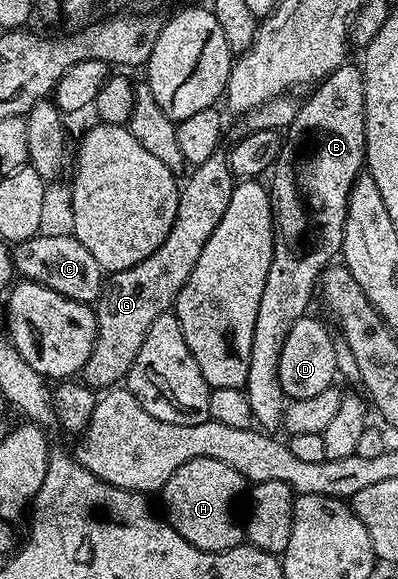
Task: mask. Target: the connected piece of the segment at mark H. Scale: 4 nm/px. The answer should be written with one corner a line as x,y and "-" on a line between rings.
213,459
186,461
166,481
162,492
167,523
190,545
203,551
228,551
242,543
242,531
232,524
232,502
246,487
246,480
230,465

